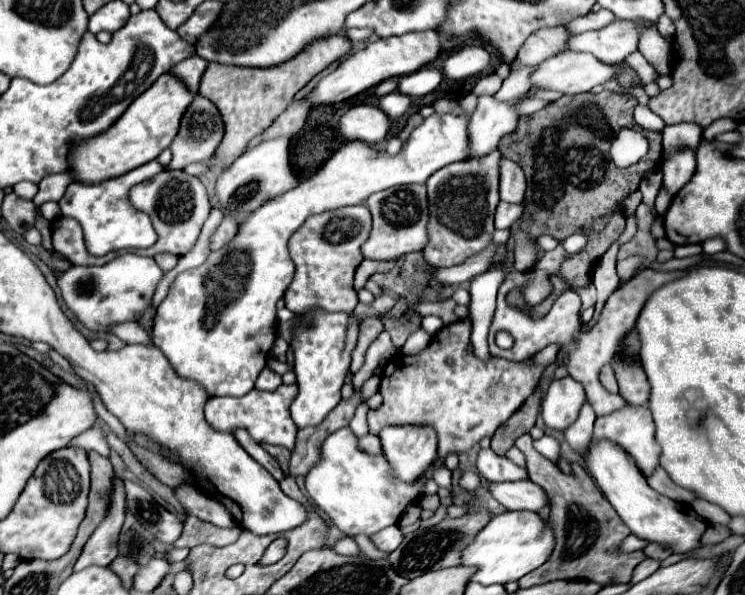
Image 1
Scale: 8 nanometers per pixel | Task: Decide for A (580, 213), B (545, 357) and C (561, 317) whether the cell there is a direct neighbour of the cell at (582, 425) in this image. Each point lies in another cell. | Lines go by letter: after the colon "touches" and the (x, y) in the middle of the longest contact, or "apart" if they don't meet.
A: apart
B: apart
C: touches (592, 408)

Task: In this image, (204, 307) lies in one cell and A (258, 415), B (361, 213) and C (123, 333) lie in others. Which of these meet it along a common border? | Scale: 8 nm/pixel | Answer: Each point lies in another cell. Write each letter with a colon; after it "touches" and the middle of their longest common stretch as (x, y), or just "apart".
A: touches (233, 395)
B: touches (297, 229)
C: touches (151, 338)

